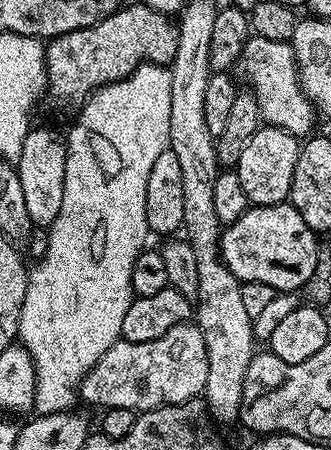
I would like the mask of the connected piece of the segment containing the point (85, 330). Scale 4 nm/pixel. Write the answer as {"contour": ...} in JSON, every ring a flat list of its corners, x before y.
{"contour":[[147,63,138,66,134,72,125,77,122,81,115,81,109,85,104,85,101,89,95,90,92,96,79,106,76,122,72,125,72,130,66,133,66,175,64,184,60,190,58,198,58,208,54,223,47,226,48,246,46,255,41,261,35,262,31,266,28,275,28,286,26,287,26,299,22,303,20,312,20,332,18,334,19,344,24,346,24,350,32,357,32,362,36,368,36,400,34,409,37,414,42,413,67,413,73,408,72,404,77,404,78,390,82,379,110,351,110,347,115,341,121,340,122,318,126,315,126,310,130,308,130,303,134,296,132,292,132,276,134,275,134,259,144,252,146,242,150,237,150,230,146,223,146,179,150,179,150,167,154,167,154,159,162,155,162,151,169,149,168,140,170,139,170,83,168,82,170,73,165,66,149,65]]}

